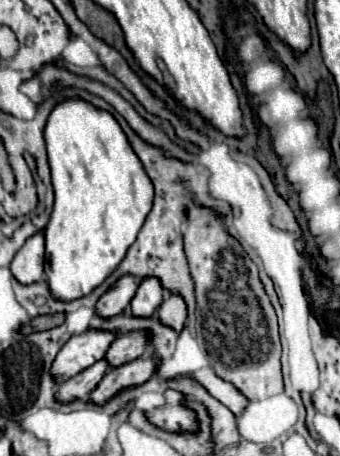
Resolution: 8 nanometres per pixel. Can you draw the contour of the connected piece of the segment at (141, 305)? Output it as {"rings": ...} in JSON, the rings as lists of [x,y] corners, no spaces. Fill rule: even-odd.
{"rings":[[[144,278],[136,290],[136,296],[132,298],[132,314],[134,316],[152,316],[156,308],[162,304],[164,288],[158,278]]]}

